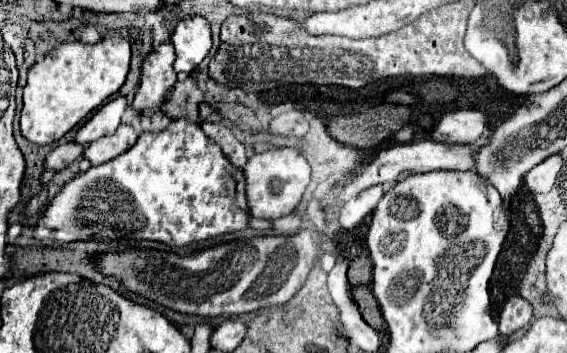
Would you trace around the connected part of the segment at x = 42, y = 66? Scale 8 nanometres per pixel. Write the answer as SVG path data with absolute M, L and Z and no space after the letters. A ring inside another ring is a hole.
M104 38L96 44L64 42L28 70L24 108L20 116L22 136L38 146L52 144L70 132L80 120L120 90L130 66L130 44L120 38Z

